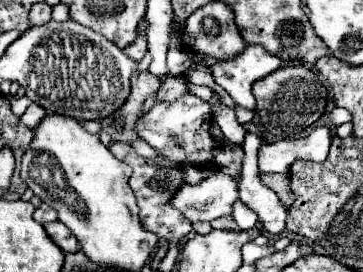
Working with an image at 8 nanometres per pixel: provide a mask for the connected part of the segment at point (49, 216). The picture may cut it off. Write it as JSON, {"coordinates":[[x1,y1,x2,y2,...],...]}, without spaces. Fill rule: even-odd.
{"coordinates":[[40,205,36,211,34,211,34,219,38,221,38,223,50,223,50,221,58,221,58,215,56,215,56,211,50,207,50,205]]}

